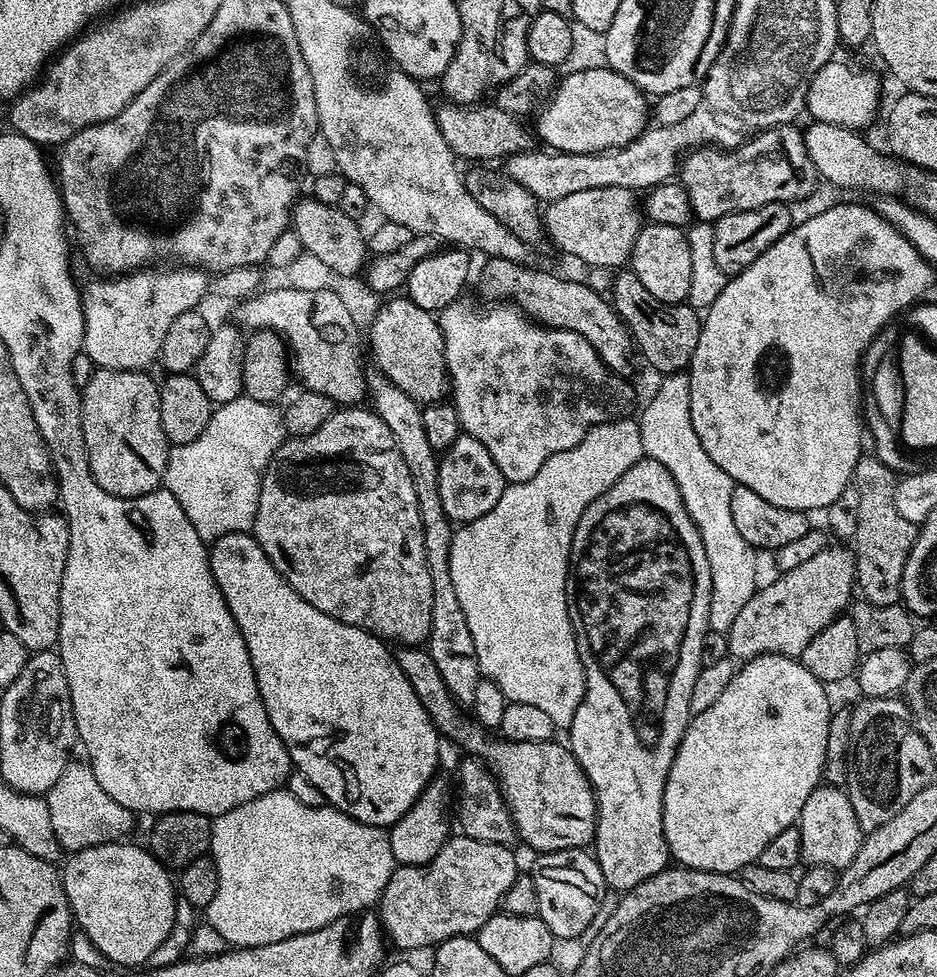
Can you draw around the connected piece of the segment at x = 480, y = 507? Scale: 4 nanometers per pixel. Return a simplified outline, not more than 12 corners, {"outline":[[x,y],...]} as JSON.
{"outline":[[467,434],[436,470],[456,526],[498,506],[506,487],[490,450]]}

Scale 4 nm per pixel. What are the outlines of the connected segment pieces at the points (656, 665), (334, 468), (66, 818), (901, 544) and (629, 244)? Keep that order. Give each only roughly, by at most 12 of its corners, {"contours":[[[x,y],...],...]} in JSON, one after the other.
{"contours":[[[639,460],[568,535],[594,847],[661,851],[710,558]],[[344,406],[264,469],[256,544],[302,598],[425,643],[394,434]],[[91,765],[47,787],[49,829],[67,853],[133,833],[135,813]],[[861,455],[856,583],[870,598],[905,591],[920,525],[894,507],[897,473]],[[637,193],[566,194],[547,239],[592,268],[623,269],[642,227]]]}

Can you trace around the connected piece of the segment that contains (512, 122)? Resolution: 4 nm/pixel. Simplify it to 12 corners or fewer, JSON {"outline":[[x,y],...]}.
{"outline":[[444,102],[438,130],[461,161],[533,151],[521,117]]}

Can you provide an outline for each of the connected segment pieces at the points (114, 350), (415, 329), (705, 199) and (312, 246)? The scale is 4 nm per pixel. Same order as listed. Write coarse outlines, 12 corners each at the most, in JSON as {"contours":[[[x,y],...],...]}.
{"contours":[[[164,266],[83,285],[97,369],[151,369],[199,309],[207,271]],[[412,300],[381,303],[371,363],[420,405],[450,381],[440,321]],[[795,123],[683,157],[697,221],[795,205],[821,183]],[[301,198],[290,228],[301,249],[359,277],[370,253],[340,207]]]}

